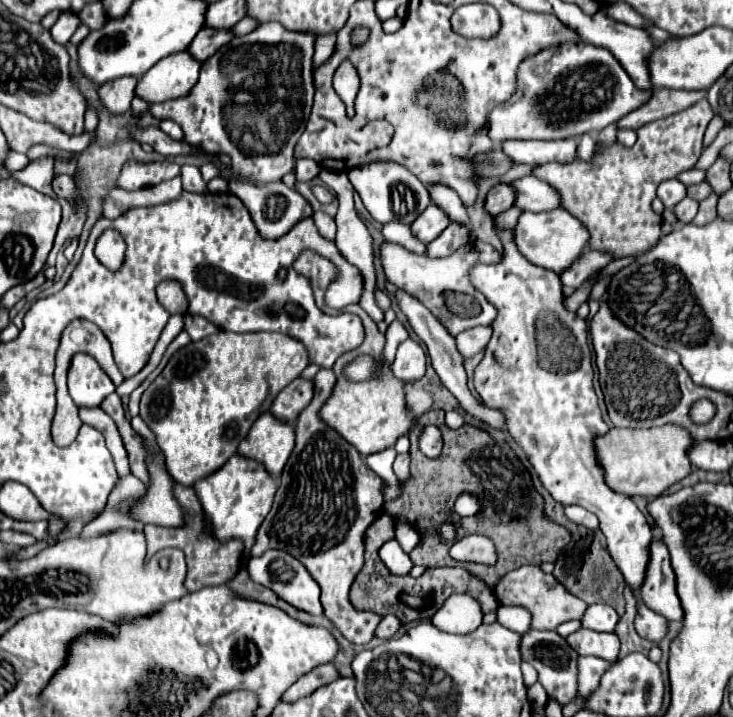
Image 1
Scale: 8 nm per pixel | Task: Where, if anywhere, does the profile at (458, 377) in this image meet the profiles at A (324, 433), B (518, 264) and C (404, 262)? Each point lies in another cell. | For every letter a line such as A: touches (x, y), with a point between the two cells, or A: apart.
A: apart
B: touches (496, 409)
C: touches (424, 305)

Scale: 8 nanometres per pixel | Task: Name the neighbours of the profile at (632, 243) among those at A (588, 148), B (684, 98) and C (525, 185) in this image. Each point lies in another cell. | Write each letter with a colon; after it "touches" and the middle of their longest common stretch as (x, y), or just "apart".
A: touches (590, 158)
B: touches (669, 115)
C: touches (550, 185)

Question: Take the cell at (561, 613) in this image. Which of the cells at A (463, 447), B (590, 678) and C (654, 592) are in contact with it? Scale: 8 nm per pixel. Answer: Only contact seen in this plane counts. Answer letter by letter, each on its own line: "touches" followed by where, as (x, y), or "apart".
A: touches (515, 569)
B: apart
C: apart

